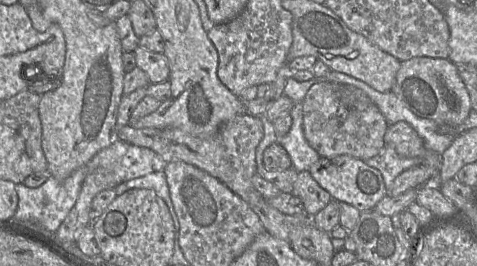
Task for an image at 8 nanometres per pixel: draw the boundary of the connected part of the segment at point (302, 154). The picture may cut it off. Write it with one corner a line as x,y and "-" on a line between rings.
302,102
295,103
290,112
292,125
289,132
283,137
277,137
277,142
287,151
292,168
297,172
309,171
312,164
321,156
307,142
303,130

